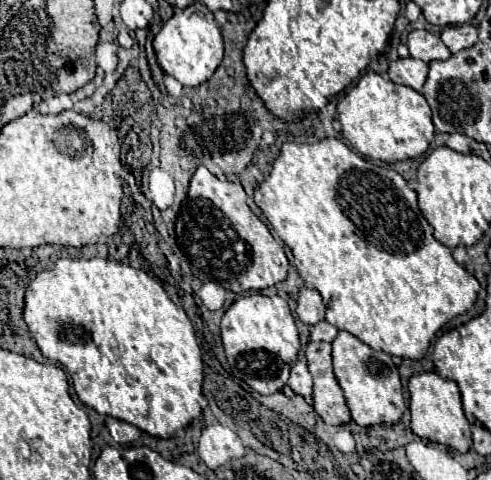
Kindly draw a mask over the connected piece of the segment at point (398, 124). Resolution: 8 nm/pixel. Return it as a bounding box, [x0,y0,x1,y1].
[338,73,434,163]

